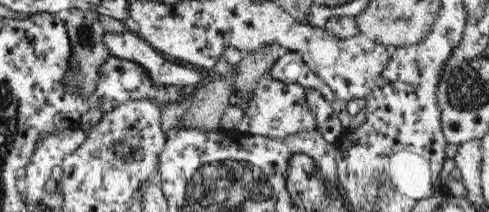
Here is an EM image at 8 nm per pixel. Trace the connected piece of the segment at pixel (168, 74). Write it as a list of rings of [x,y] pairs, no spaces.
[[[125,31],[119,35],[106,33],[104,43],[112,56],[138,63],[155,88],[172,85],[183,87],[190,84],[196,86],[202,78],[191,66],[164,59],[159,51],[134,32]]]

